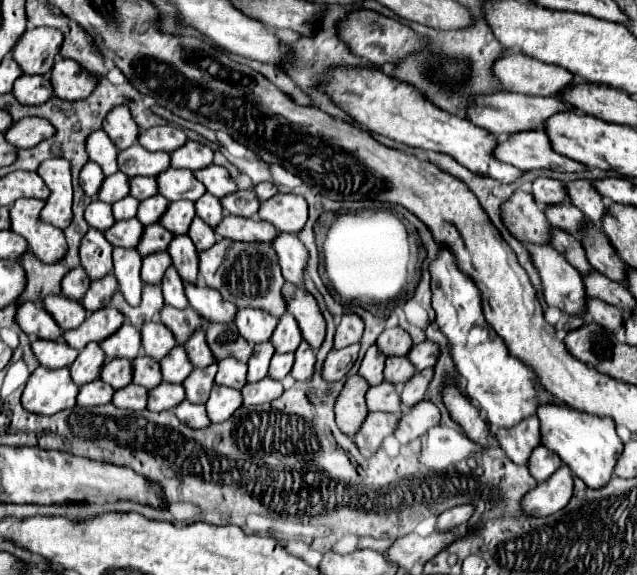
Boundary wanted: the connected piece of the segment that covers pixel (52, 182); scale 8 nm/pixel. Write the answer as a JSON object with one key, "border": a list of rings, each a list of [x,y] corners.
{"border":[[[62,158],[44,160],[38,166],[38,176],[50,188],[50,196],[40,212],[40,220],[56,228],[66,228],[72,220],[72,180],[70,164]]]}

